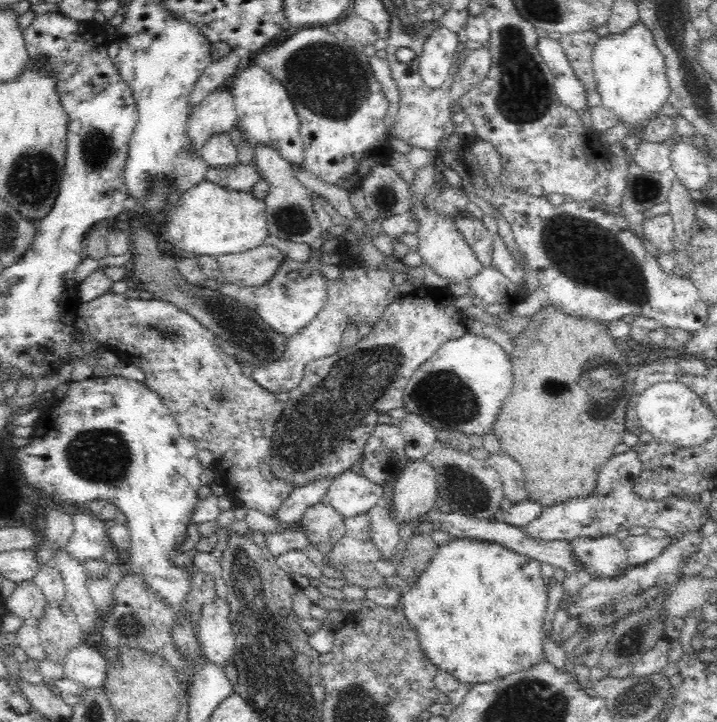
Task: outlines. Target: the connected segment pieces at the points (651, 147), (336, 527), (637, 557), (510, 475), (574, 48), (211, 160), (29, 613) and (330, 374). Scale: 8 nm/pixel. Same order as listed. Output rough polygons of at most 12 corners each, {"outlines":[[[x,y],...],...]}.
{"outlines":[[[670,138],[642,140],[632,161],[646,172],[668,173]],[[326,502],[299,521],[310,542],[331,552],[347,534],[344,518]],[[629,535],[621,541],[629,566],[659,557],[668,540]],[[500,452],[485,462],[503,482],[504,497],[513,503],[529,496],[526,476],[514,458]],[[592,30],[566,33],[559,43],[586,90],[597,88]],[[227,132],[210,136],[201,157],[212,167],[239,162]],[[30,580],[6,599],[11,614],[35,625],[49,601]],[[447,287],[389,304],[311,360],[275,424],[296,488],[360,461],[378,417],[467,333]]]}

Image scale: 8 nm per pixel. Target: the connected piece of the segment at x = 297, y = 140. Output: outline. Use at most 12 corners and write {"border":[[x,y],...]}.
{"border":[[248,60],[230,93],[253,147],[304,167],[300,117],[286,87]]}

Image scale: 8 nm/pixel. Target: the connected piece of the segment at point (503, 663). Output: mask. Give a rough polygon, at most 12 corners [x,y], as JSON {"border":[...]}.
{"border":[[438,547],[400,605],[468,686],[546,655],[538,560]]}

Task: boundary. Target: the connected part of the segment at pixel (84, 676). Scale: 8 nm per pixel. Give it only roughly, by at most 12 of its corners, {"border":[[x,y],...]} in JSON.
{"border":[[78,643],[65,658],[65,676],[85,688],[102,687],[102,649]]}

